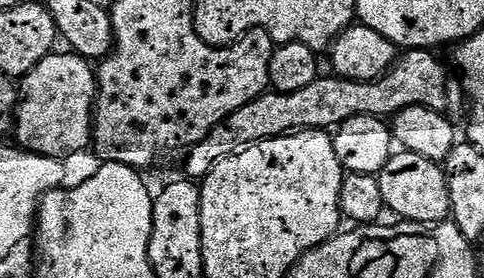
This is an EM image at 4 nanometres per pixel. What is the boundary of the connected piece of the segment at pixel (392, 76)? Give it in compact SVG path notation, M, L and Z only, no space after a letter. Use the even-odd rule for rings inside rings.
M407 49L394 61L383 76L374 81L348 81L336 75L318 76L315 83L303 87L303 91L274 93L266 91L251 103L239 107L223 123L219 123L198 145L188 150L184 176L189 179L203 179L223 159L240 149L266 141L272 137L283 137L303 129L332 130L347 119L367 115L392 119L407 107L427 107L436 113L453 115L463 105L463 90L454 74L437 58L431 49Z

